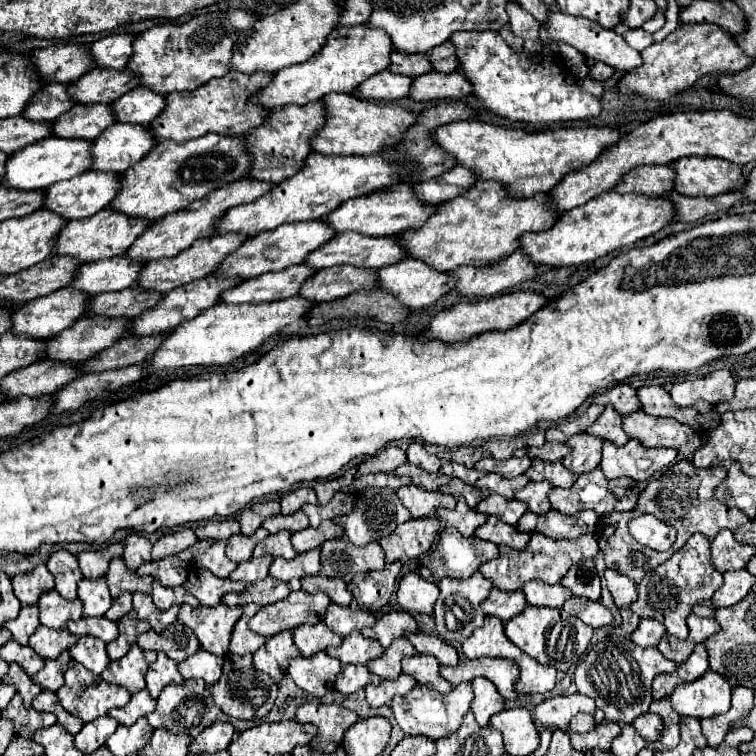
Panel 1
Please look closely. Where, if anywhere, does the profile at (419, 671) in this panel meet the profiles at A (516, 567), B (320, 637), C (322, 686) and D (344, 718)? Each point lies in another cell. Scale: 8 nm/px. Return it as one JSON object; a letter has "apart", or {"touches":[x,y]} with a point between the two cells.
{"A":"apart","B":"apart","C":"apart","D":"apart"}

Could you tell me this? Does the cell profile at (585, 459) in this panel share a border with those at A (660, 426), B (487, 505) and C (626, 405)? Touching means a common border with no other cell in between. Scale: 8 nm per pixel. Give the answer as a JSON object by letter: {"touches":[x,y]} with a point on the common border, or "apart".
{"A":"apart","B":"apart","C":"apart"}

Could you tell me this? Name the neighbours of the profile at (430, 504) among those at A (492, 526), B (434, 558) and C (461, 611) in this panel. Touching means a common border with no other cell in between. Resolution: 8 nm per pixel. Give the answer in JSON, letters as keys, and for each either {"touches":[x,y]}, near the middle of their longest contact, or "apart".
{"A":"apart","B":"apart","C":"apart"}

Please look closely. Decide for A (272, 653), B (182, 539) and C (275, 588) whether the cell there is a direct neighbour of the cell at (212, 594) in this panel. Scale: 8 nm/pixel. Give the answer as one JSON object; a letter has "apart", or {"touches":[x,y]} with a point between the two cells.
{"A":"apart","B":"apart","C":{"touches":[232,592]}}

